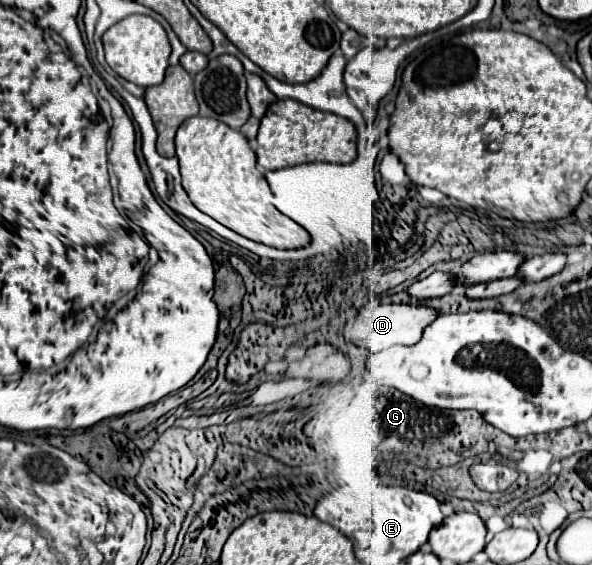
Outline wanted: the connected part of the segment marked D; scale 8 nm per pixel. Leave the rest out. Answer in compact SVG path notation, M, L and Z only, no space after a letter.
M367 300L355 320L343 328L343 338L355 346L363 346L369 352L379 352L395 344L413 346L421 340L423 330L439 316L439 312L421 302L403 302L403 304L381 304L379 300Z

